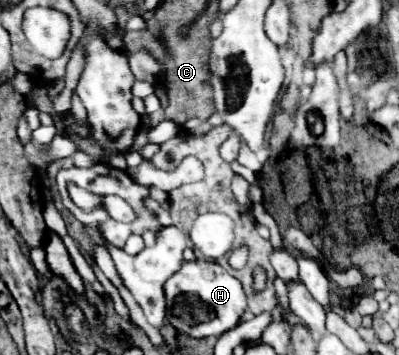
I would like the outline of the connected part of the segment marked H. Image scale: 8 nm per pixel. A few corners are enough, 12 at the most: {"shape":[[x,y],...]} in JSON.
{"shape":[[184,261],[164,283],[170,323],[220,337],[246,311],[236,277]]}

